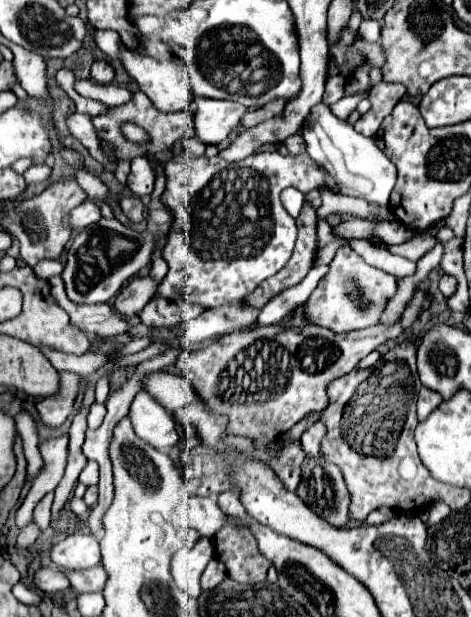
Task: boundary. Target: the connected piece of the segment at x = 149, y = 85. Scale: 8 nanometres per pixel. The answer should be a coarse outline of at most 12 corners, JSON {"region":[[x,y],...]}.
{"region":[[121,48],[129,76],[161,112],[189,106],[175,64]]}

